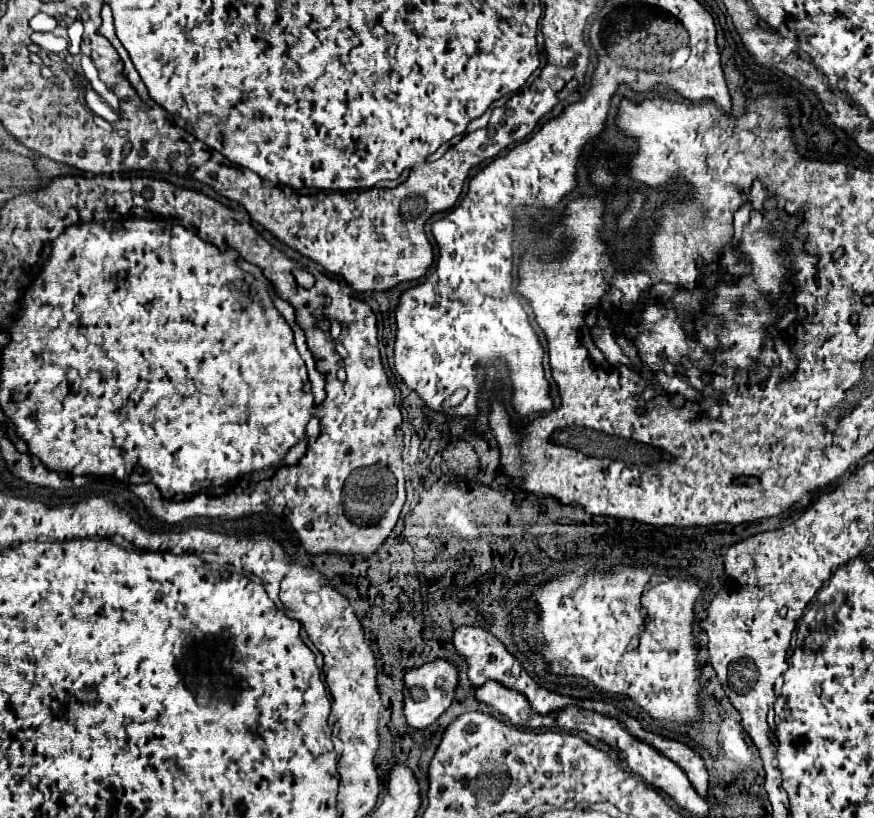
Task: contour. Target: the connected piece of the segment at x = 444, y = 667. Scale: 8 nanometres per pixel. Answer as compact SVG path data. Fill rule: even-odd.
M434 660L420 668L410 670L404 676L404 708L402 708L402 712L404 712L406 724L412 726L414 730L422 730L422 728L430 726L452 704L456 682L458 682L458 670L446 660Z

